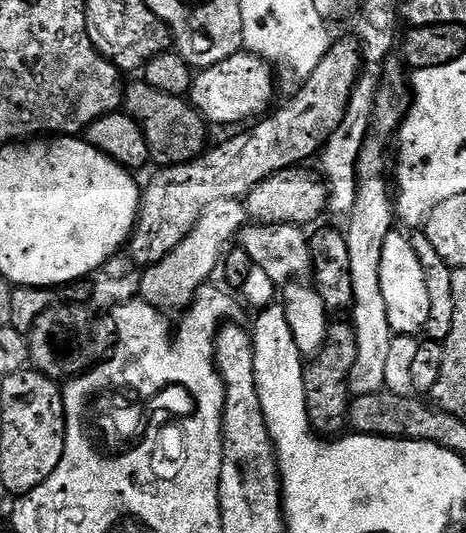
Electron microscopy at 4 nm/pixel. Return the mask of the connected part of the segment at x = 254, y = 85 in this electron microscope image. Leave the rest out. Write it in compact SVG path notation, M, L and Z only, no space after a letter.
M240 52L213 64L208 70L200 70L192 77L189 101L208 123L219 126L231 126L234 122L243 122L246 118L258 119L272 109L271 97L275 86L271 83L273 67L264 58L258 58L250 52Z

